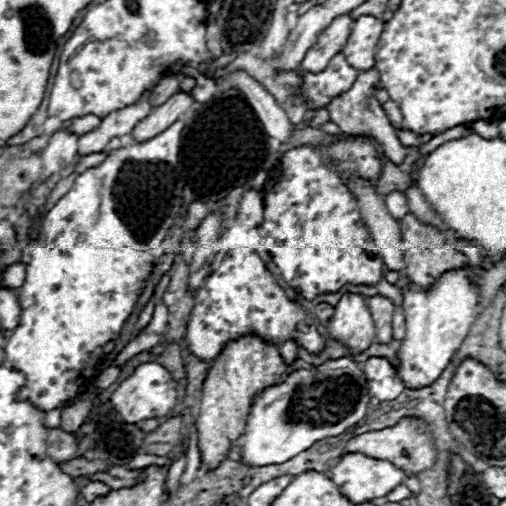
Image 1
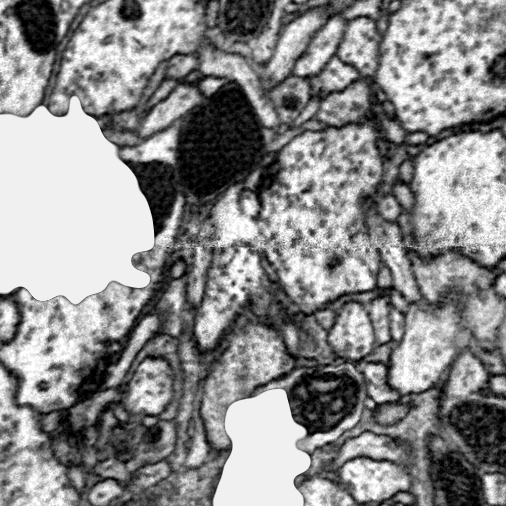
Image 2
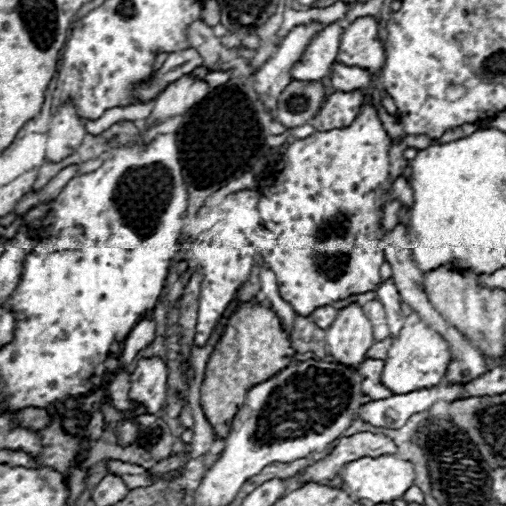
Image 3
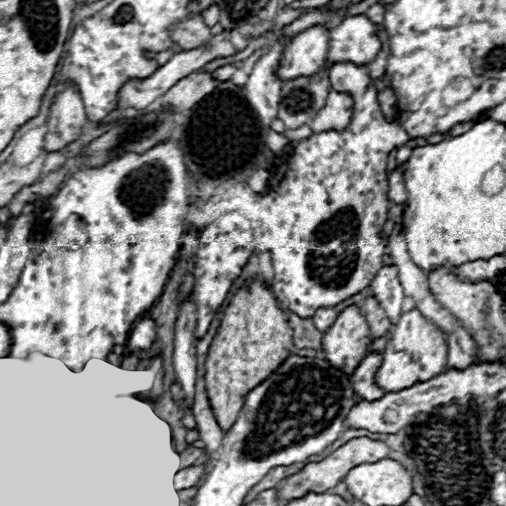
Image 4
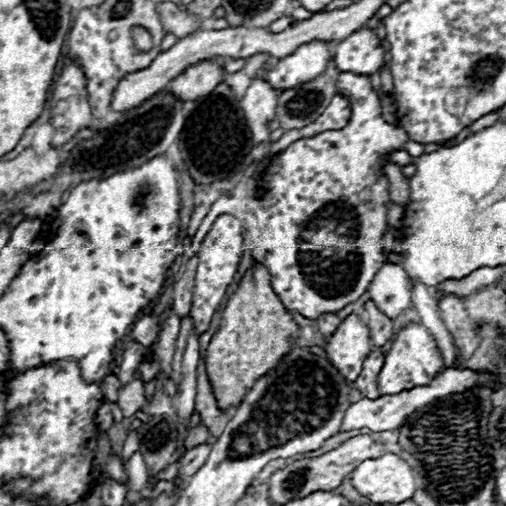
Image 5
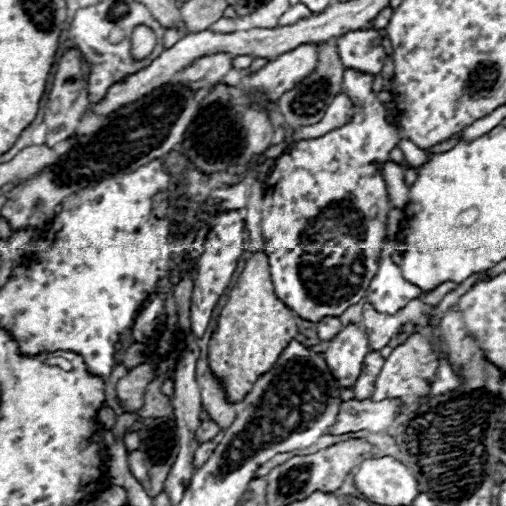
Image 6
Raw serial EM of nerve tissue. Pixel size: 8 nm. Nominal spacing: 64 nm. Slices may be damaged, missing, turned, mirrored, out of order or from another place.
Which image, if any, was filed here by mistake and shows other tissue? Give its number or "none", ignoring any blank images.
none

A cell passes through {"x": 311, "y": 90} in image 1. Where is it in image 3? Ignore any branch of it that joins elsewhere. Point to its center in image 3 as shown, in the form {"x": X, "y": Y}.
{"x": 322, "y": 205}

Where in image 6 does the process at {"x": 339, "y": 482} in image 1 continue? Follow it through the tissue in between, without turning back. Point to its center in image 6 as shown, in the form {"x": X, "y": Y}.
{"x": 384, "y": 482}

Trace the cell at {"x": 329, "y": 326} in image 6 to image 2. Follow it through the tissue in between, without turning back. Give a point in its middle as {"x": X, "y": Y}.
{"x": 327, "y": 319}

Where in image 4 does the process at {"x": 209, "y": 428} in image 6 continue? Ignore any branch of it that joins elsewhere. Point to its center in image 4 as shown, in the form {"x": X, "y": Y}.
{"x": 192, "y": 454}

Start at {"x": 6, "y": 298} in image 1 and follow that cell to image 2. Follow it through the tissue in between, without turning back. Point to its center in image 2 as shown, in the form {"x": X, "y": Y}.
{"x": 2, "y": 316}

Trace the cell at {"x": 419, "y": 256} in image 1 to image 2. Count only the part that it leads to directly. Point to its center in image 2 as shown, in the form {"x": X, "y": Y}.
{"x": 483, "y": 310}

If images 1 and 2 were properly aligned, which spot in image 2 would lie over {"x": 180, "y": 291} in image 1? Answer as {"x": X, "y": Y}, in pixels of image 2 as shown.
{"x": 184, "y": 288}

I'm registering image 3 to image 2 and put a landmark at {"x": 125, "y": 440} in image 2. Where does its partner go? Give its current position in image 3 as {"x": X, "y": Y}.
{"x": 123, "y": 439}

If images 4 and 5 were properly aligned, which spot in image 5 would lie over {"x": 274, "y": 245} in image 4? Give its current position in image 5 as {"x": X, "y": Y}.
{"x": 267, "y": 246}

